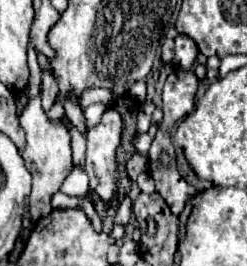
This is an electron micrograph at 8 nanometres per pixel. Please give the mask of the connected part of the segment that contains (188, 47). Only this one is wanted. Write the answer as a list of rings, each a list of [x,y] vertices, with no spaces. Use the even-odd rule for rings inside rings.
[[[177,36],[175,38],[175,58],[172,60],[173,66],[179,70],[191,70],[195,64],[199,50],[197,44],[193,44],[193,40],[189,40],[189,36]]]

